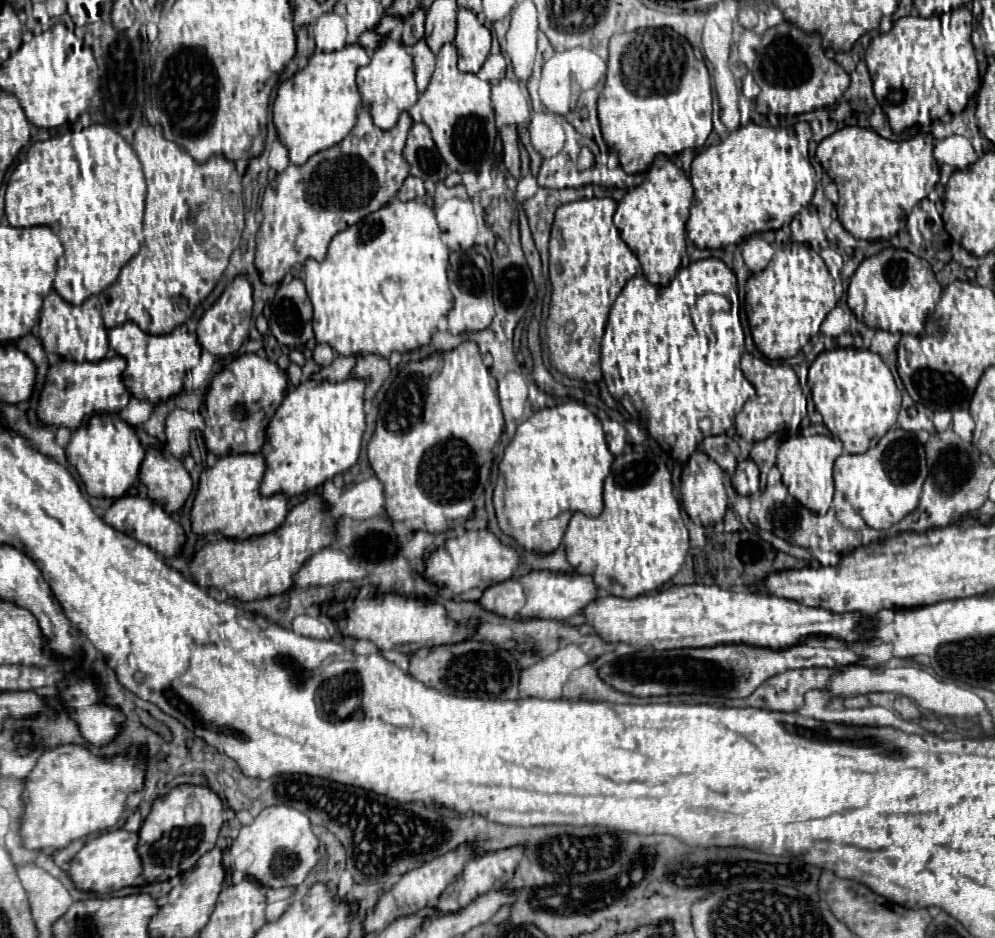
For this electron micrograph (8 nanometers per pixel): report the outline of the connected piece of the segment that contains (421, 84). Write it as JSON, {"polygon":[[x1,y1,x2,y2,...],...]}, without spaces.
{"polygon":[[418,41,416,45,408,47,408,53,412,55,414,61,414,77,416,77,416,85,418,85,418,93,422,93,432,77,434,71,434,55,428,49,428,45,422,41]]}

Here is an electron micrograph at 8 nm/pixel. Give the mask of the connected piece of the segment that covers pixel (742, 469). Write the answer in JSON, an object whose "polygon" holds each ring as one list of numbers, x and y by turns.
{"polygon":[[751,459,739,462,732,485,739,495,750,495,759,490,760,470]]}

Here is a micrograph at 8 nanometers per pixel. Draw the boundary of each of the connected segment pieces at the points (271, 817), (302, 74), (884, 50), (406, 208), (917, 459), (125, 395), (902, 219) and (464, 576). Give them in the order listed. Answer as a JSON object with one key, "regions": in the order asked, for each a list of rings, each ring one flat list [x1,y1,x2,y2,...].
{"regions":[[[288,805,266,807,252,825,242,827,240,835,224,851,224,867,232,883,254,877,266,887,298,887,310,869,320,861,318,837,312,833,308,815]],[[360,43,346,45,332,53,316,51,304,69,278,87,278,97,274,101,274,125,294,165,304,165,314,153,334,147,352,131,362,105,356,87,356,71,360,65,368,63,370,57]],[[966,6,932,17,898,19,888,33,870,41,866,65,872,75,874,95,888,115,894,133,912,125,929,125,947,113,960,114,978,89,978,62,970,41,973,15]],[[392,199,390,203,386,203,384,207,374,211,372,215,364,217,356,225,336,233,336,237,328,245,328,253,326,253,324,261,308,259,304,263,306,291,308,291,308,297,310,297,312,307,314,307,314,335,316,335,316,341,330,345,338,355,366,355,366,353,374,353,374,355,384,355,386,359,390,357,392,351,404,353,404,351,414,351,418,347,426,347,430,343,432,335,436,333,438,321,450,313,452,303,454,303,452,293,448,289,446,269,448,269,448,247,440,239,440,229,438,229,436,217,434,217,434,209,428,207,424,201,416,201,416,199,414,201,406,201,406,203,402,203,400,199]],[[898,427,890,429,874,449,868,449,862,455,842,453,834,463,836,489,844,493,850,509,854,509,872,529,888,529,912,513,918,507,926,475,924,447,918,443,914,433]],[[118,355,112,359,96,361,96,363,58,361,56,365,50,365,46,373,44,389,40,391,40,401,38,401,38,411,36,411,38,419,44,425,78,429,82,419,90,417,92,413,118,413,130,401,130,393,126,391,120,377,124,367,126,367,126,361]],[[858,125,844,127,821,141,816,149,815,159,826,169,826,173,832,177,832,181,838,187,838,195,840,195,840,209,836,205,838,219,844,225,844,229,854,235,854,239,868,239,868,241,890,239,906,225,906,217,912,211,912,207,920,199,924,199,938,183,940,167,932,157,932,147,934,147,932,134,918,134,910,141,896,143,880,137,872,129,858,127]],[[488,529,466,531,462,537,450,537,444,545,440,545,428,559,424,577,446,585,452,593,462,593,468,589,486,589,490,585,502,583,512,577,512,573,522,565,520,555,502,545]]]}

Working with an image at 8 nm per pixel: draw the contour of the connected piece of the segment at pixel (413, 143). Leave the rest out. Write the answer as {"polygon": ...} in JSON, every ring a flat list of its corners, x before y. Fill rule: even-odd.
{"polygon":[[414,123,408,131,404,145,404,159,410,167,410,175,418,179,430,179,434,183,442,181,448,175,448,167,440,157,432,135,424,123]]}

